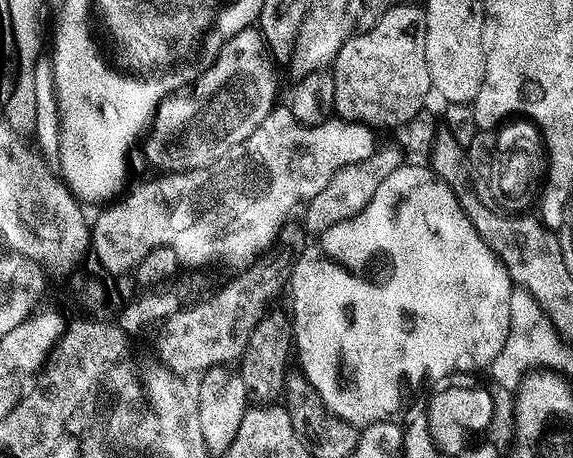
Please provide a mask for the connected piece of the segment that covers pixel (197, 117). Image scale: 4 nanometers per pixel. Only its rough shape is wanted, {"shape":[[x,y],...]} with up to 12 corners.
{"shape":[[240,30],[145,139],[159,173],[207,168],[276,107],[276,61]]}

